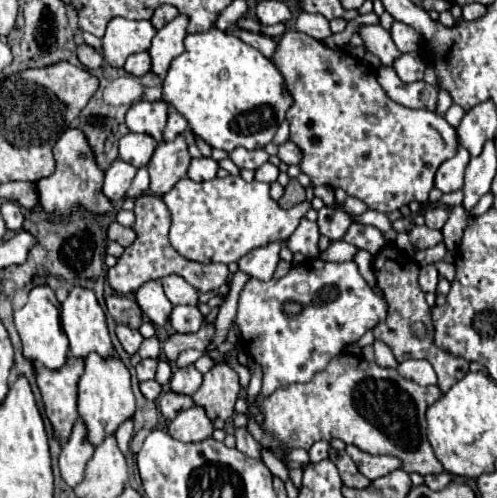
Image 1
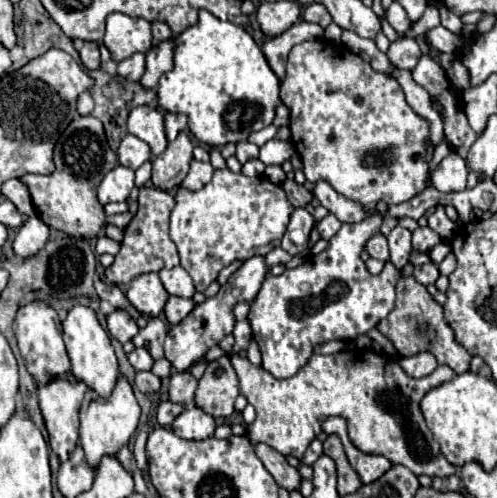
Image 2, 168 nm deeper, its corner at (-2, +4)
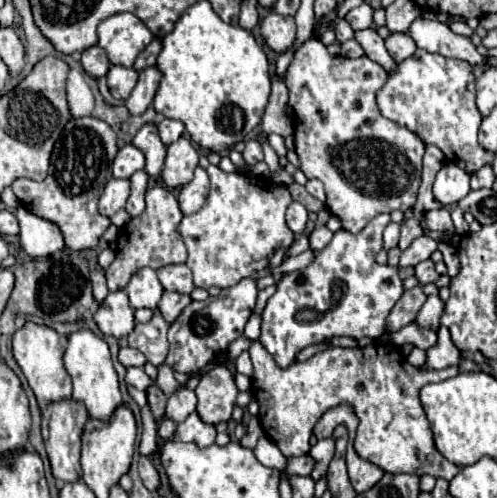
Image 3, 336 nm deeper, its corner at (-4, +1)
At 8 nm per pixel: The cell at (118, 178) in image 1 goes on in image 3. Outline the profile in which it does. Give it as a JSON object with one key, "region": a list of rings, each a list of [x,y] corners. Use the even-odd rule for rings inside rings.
{"region":[[[110,179],[104,187],[104,193],[98,201],[98,211],[106,217],[112,217],[118,209],[126,205],[130,197],[130,179]]]}

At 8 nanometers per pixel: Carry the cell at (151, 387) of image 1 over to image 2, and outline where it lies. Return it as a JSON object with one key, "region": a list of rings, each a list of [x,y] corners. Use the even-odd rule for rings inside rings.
{"region":[[[136,372],[134,382],[136,382],[136,388],[144,394],[158,392],[158,388],[160,388],[160,378],[154,376],[152,372]]]}

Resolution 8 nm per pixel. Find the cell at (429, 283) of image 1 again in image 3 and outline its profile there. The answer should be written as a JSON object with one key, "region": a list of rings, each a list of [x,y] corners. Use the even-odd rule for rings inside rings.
{"region":[[[426,259],[426,261],[422,261],[422,263],[418,263],[416,267],[414,267],[414,277],[418,279],[418,283],[420,285],[426,285],[426,283],[436,283],[438,281],[438,273],[434,271],[434,263],[430,261],[430,259]]]}

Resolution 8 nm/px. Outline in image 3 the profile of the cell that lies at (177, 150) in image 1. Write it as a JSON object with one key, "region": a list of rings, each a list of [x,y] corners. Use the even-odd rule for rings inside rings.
{"region":[[[180,137],[176,143],[168,145],[166,163],[162,169],[162,181],[166,187],[174,189],[186,185],[198,165],[198,151],[192,147],[188,137]]]}

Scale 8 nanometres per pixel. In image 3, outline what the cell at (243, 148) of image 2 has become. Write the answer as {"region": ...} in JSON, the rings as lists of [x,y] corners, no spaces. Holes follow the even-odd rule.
{"region":[[[252,139],[252,141],[248,141],[246,143],[246,149],[244,149],[244,161],[246,163],[250,163],[250,165],[256,165],[258,161],[262,161],[264,159],[264,153],[262,153],[262,145],[256,141],[256,139]]]}

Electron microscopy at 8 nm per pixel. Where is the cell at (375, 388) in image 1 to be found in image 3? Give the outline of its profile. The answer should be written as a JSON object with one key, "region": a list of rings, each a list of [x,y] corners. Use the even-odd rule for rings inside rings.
{"region":[[[254,341],[248,351],[254,365],[250,393],[260,407],[260,425],[266,437],[270,437],[286,457],[306,455],[316,421],[328,409],[350,405],[360,419],[354,449],[362,459],[388,473],[432,475],[448,481],[460,471],[436,449],[426,413],[420,405],[420,389],[426,383],[456,377],[460,373],[456,365],[442,371],[420,371],[394,351],[392,345],[378,343],[376,347],[356,349],[332,347],[316,353],[308,361],[292,363],[288,369],[280,369],[260,341]]]}

